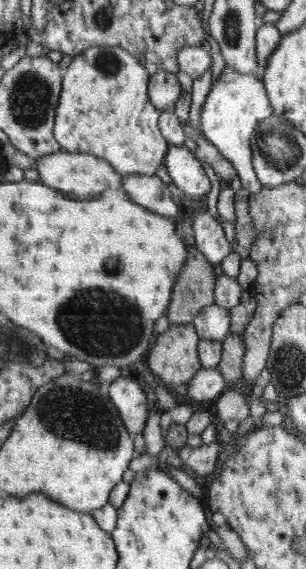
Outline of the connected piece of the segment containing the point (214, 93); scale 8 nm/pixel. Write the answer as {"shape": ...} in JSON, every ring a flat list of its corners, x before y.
{"shape":[[228,66,224,68,219,79,213,82,202,105,200,116,204,136,234,165,234,168,237,168,241,185,250,194,256,194,263,188,252,166,254,154,250,140,256,126,272,114,274,114,272,104,262,77,242,74]]}

